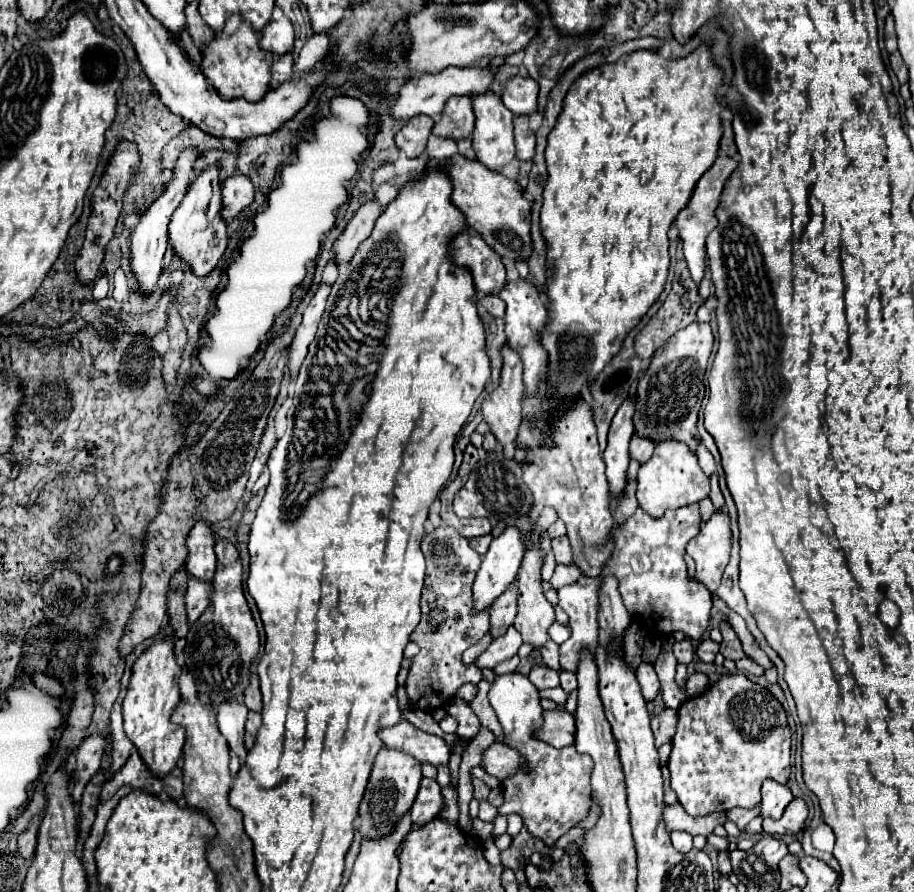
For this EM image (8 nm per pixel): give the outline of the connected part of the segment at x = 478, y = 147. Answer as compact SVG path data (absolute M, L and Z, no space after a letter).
M493 91L473 99L475 109L475 131L473 149L477 159L491 171L511 163L515 159L515 137L513 137L513 115L501 103L501 97Z

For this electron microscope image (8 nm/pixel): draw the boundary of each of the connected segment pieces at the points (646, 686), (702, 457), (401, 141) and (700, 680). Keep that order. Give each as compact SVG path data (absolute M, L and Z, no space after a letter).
M643 661L635 675L637 675L637 681L639 681L639 687L641 687L645 701L653 701L659 693L659 677L655 673L655 667L651 663Z
M700 441L696 448L696 455L698 457L699 465L704 473L710 477L716 472L716 462L711 453L707 450L705 445Z
M415 115L411 117L395 135L397 147L407 155L407 157L419 157L425 151L427 137L431 133L433 119L427 115Z
M691 673L689 679L687 679L687 697L693 697L693 695L699 695L701 691L705 691L709 685L709 679L705 673Z

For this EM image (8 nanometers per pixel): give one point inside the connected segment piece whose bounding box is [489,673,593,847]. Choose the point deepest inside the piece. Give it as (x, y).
(553, 794)

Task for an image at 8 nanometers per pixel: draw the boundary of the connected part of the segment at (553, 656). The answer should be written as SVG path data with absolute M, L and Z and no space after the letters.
M549 641L549 643L543 647L541 657L543 657L543 661L545 661L547 667L551 667L551 669L555 669L555 671L561 669L561 665L559 665L559 645L557 645L557 643Z

